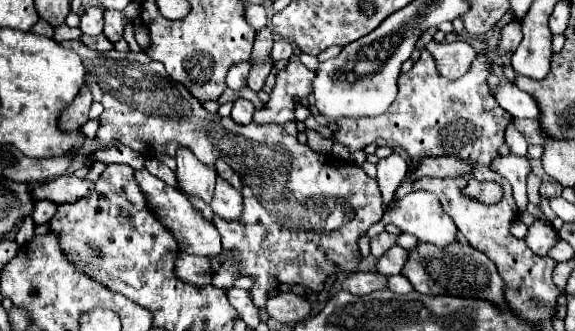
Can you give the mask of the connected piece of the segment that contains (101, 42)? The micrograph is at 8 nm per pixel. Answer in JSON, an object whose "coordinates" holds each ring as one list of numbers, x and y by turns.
{"coordinates":[[98,35,98,37,80,37,80,41,84,41,88,47,96,49,96,51,110,51,114,49,114,43,110,43,104,35]]}

